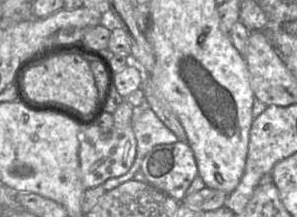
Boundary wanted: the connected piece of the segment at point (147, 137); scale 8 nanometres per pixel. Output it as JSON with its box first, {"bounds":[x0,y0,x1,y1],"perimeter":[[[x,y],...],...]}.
{"bounds":[101,105,179,191],"perimeter":[[[147,105],[134,108],[130,126],[137,141],[135,161],[126,174],[106,180],[101,185],[105,191],[112,190],[126,181],[133,180],[133,176],[140,172],[144,156],[152,147],[162,144],[173,144],[179,141],[178,137],[161,122]]]}

